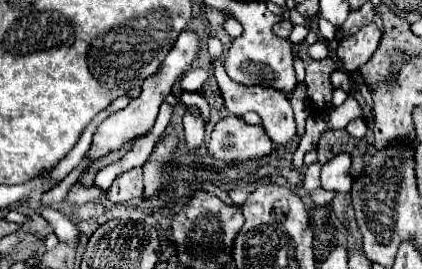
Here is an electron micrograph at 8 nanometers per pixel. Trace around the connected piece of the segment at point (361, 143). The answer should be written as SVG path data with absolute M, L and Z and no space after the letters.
M329 128L321 134L319 142L317 142L317 152L319 152L319 162L325 164L329 162L333 156L345 152L351 156L351 176L357 178L363 172L363 154L365 154L367 142L365 140L357 140L353 136L349 136L349 132L345 130L335 130Z

